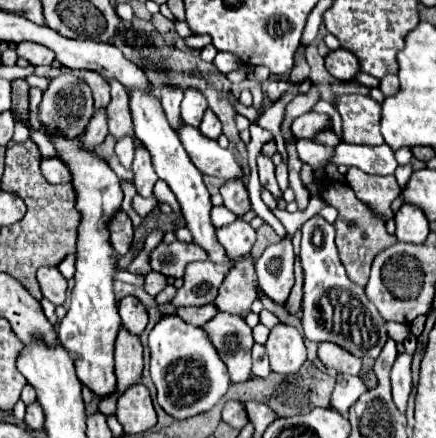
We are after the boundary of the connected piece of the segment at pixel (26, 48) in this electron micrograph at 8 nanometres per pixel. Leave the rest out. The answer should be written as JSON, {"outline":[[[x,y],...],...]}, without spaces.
{"outline":[[[20,42],[16,46],[16,52],[18,52],[20,58],[26,58],[32,66],[52,64],[54,62],[54,52],[40,46],[40,44],[34,44],[34,42]]]}

